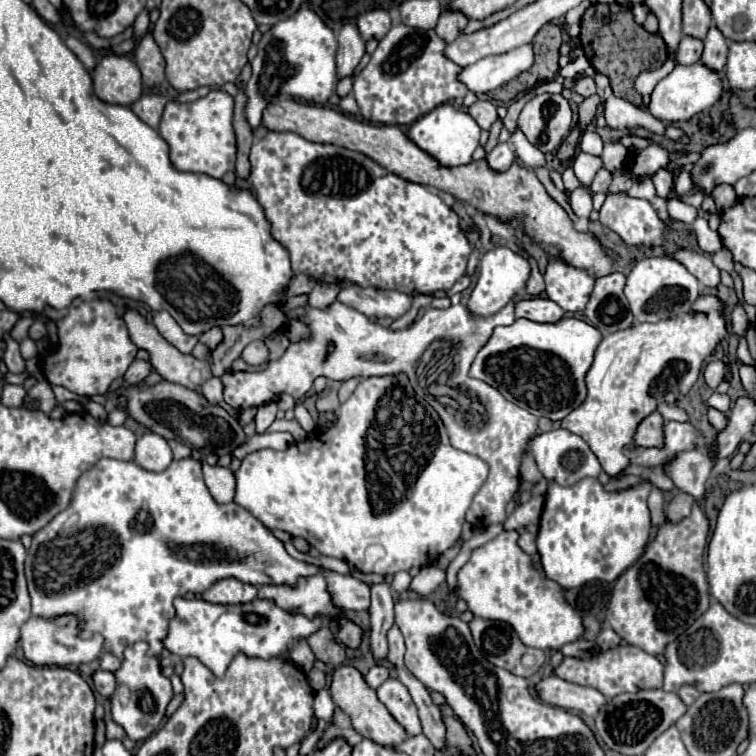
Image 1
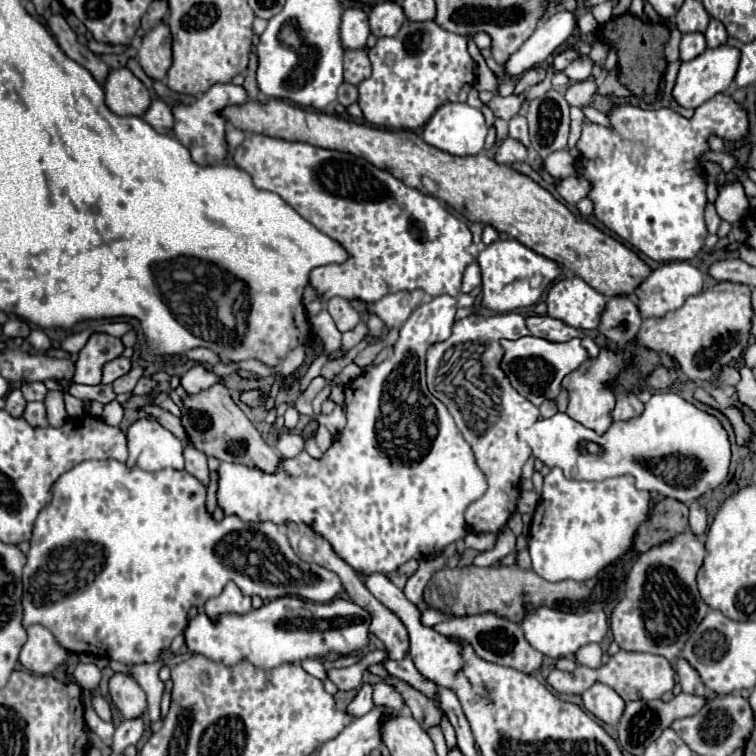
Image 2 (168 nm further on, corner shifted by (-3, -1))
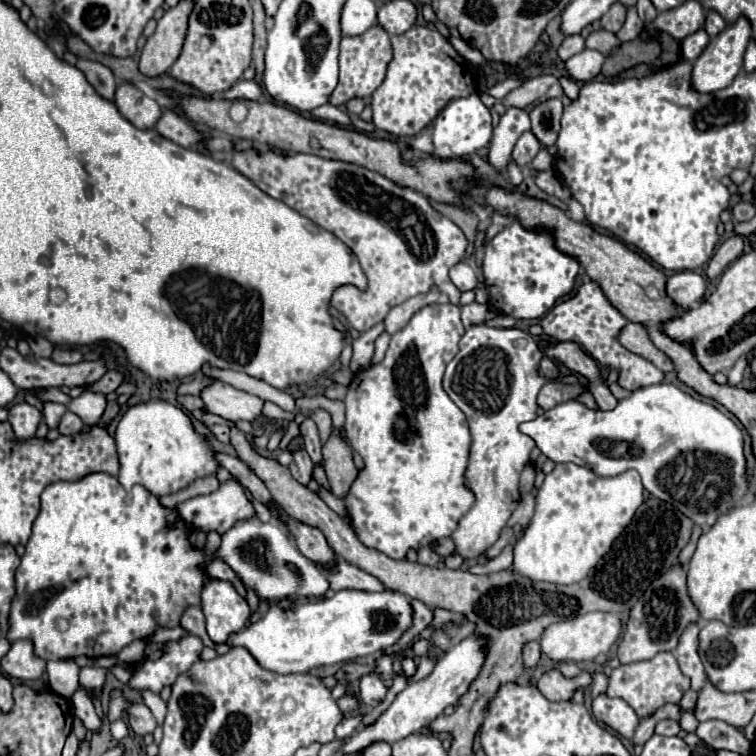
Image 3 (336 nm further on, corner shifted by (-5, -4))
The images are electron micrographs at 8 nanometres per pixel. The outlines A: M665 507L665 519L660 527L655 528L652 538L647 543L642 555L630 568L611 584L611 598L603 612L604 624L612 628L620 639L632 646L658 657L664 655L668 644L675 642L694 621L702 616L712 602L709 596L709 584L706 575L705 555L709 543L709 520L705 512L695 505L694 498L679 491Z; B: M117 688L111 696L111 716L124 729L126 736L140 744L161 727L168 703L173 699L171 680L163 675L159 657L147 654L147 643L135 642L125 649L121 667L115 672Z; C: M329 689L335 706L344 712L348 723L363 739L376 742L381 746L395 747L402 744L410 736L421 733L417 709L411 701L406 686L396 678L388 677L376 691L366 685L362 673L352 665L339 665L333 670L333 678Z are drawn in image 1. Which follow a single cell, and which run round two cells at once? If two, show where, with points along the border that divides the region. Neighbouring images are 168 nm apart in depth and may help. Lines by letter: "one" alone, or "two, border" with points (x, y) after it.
A: two, border (694, 505), (690, 508), (690, 512), (679, 521), (666, 521)
B: one
C: two, border (375, 691), (379, 701), (409, 736)

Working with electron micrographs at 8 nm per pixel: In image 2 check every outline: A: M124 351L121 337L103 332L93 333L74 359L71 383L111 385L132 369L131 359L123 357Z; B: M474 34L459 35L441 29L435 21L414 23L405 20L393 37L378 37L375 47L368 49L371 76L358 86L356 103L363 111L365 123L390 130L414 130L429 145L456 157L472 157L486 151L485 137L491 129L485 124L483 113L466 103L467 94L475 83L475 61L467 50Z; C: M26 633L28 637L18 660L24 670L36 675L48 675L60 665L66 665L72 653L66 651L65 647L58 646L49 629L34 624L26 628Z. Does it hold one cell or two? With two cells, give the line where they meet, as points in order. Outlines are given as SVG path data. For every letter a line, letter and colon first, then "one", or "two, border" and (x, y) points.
A: two, border (122, 356), (113, 358), (102, 368), (101, 382)
B: two, border (465, 103), (445, 102), (430, 116), (420, 131)
C: one

